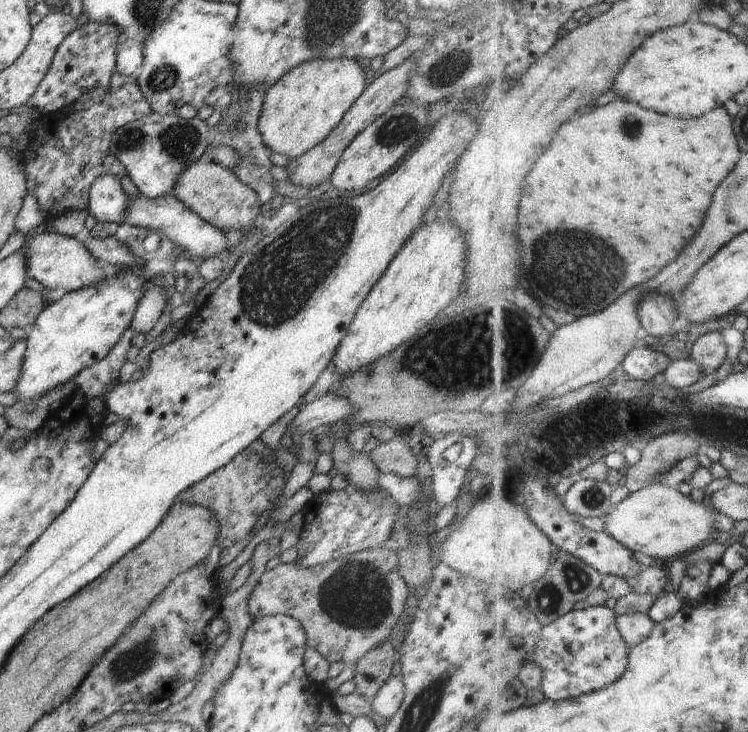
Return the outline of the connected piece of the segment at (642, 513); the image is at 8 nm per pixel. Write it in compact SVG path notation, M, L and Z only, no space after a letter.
M656 483L644 490L630 493L624 501L614 505L605 518L605 531L635 553L670 560L686 556L688 550L707 544L714 530L718 529L716 524L720 514L708 499L700 504L678 488Z

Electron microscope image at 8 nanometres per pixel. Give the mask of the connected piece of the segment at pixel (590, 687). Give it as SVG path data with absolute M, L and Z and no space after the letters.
M607 605L573 610L543 627L533 660L544 670L542 691L556 702L574 700L616 684L630 666L631 647L618 628L617 611Z

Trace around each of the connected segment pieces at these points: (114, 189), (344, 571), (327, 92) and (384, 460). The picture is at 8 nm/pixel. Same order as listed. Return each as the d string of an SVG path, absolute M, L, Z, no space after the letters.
M104 175L92 182L89 190L88 210L96 220L103 223L124 223L128 195L120 181L112 175Z
M386 547L362 550L332 560L326 564L304 568L298 562L279 563L272 570L264 571L248 598L248 612L252 619L288 615L296 618L307 638L307 646L314 648L329 663L343 662L350 667L360 658L372 652L372 648L384 643L392 634L400 614L406 607L408 586L398 572L399 558L396 551Z
M354 58L310 60L295 66L276 84L266 88L258 132L272 152L292 160L322 142L366 90L364 70Z
M403 432L373 449L368 455L380 473L403 477L416 477L418 474L417 450L408 446Z

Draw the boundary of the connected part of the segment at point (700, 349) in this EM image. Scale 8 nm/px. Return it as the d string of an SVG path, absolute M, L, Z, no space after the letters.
M724 330L702 335L694 344L692 359L703 366L706 375L715 374L716 370L720 370L729 359Z

